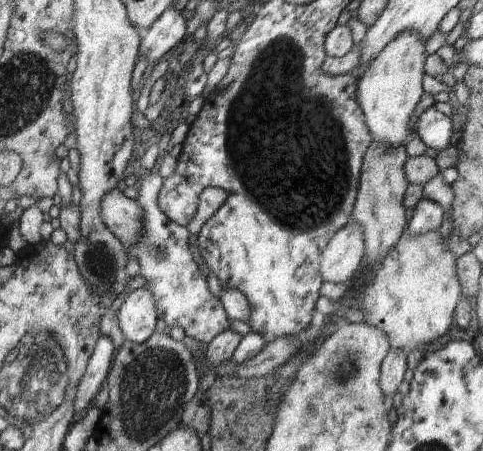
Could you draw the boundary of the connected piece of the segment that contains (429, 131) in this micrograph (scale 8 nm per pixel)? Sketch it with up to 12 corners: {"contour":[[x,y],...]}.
{"contour":[[433,105],[418,118],[420,139],[436,151],[448,147],[451,117]]}

